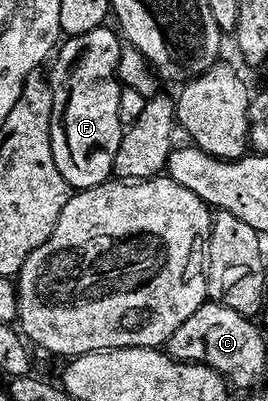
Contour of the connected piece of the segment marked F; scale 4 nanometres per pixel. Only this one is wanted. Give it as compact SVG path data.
M101 26L86 30L86 34L67 37L55 49L51 61L50 146L54 163L72 190L93 188L112 176L114 154L118 154L120 140L126 131L118 118L122 85L116 74L122 40L115 27L108 27Z

